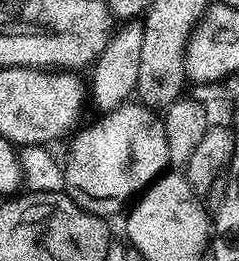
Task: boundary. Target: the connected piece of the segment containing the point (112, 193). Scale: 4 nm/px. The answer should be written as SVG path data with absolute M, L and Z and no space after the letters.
M141 104L118 106L115 110L105 111L99 117L102 118L99 122L92 123L78 135L75 133L69 139L70 155L64 158L69 197L91 214L107 216L106 214L116 213L126 201L129 203L139 192L145 191L146 187L171 165L164 124L162 118L154 114L157 113L151 107Z

